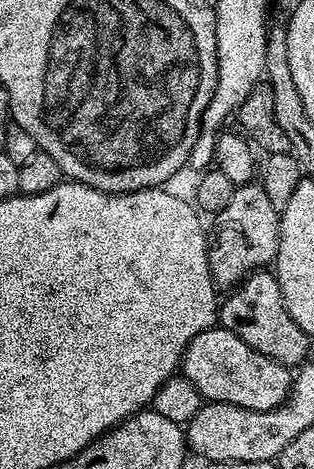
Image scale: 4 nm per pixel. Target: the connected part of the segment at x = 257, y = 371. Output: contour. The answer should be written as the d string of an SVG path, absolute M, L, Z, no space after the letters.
M212 326L188 342L180 372L200 393L203 401L231 404L253 412L267 412L285 404L292 383L291 369L252 350L236 338L236 334L221 326Z

